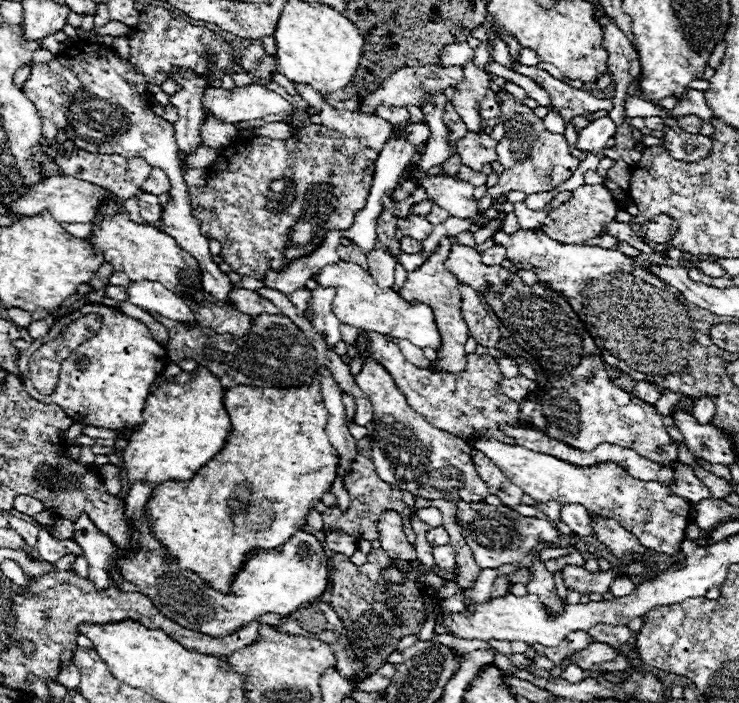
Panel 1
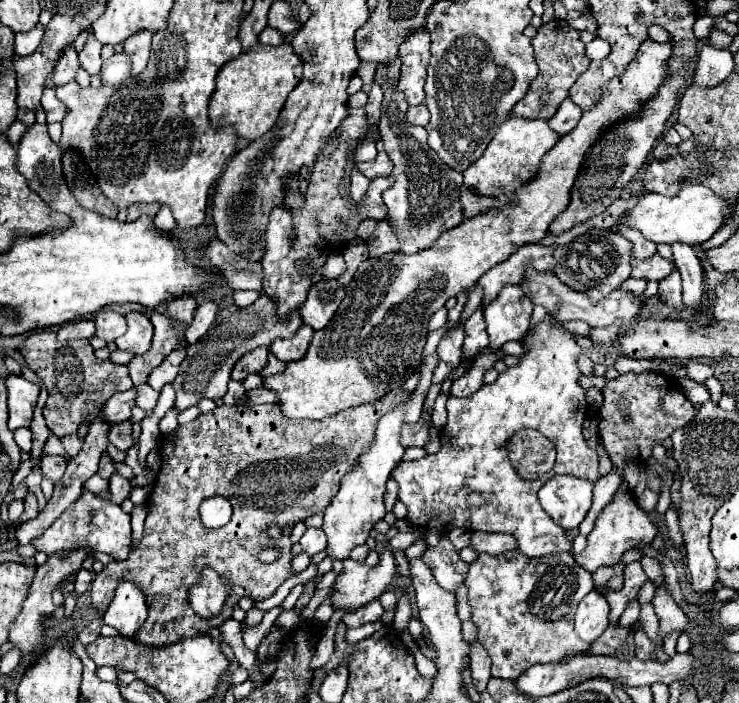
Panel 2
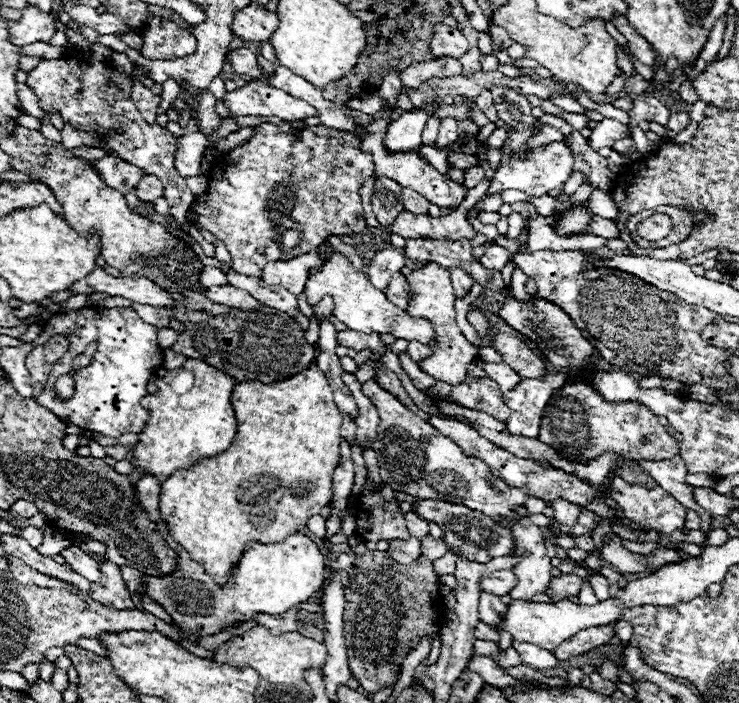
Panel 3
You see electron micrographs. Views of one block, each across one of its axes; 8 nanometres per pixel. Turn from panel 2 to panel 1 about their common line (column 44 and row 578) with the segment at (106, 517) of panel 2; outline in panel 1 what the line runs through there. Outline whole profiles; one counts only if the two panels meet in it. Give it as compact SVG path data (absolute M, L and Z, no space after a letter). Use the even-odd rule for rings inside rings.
M534 560L534 564L530 566L530 572L532 572L532 580L528 582L526 590L530 594L536 594L542 604L550 610L550 612L560 612L562 610L562 602L558 602L556 598L556 588L554 588L554 574L550 574L544 566L542 560Z

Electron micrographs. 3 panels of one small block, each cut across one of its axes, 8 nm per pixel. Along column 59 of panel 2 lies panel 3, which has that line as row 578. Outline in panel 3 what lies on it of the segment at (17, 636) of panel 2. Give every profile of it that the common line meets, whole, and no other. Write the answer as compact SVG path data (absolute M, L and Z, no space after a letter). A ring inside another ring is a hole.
M560 574L558 578L552 578L552 582L550 582L546 594L548 594L554 602L558 602L558 600L562 600L562 598L576 596L576 594L580 592L582 584L584 584L584 578L580 578L580 576L576 576L576 574Z

